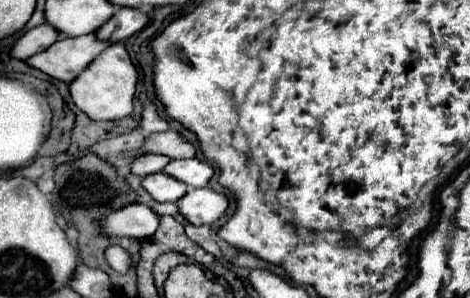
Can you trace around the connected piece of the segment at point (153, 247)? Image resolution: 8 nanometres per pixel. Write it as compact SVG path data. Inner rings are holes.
M160 216L160 226L158 230L142 240L140 246L140 262L136 264L136 274L138 280L152 280L152 274L148 276L148 270L154 268L154 262L158 256L166 254L166 252L180 252L188 258L194 258L196 262L200 262L206 268L212 268L212 272L230 272L224 266L220 266L212 254L204 252L198 244L194 244L186 234L184 234L184 226L178 224L172 216Z

